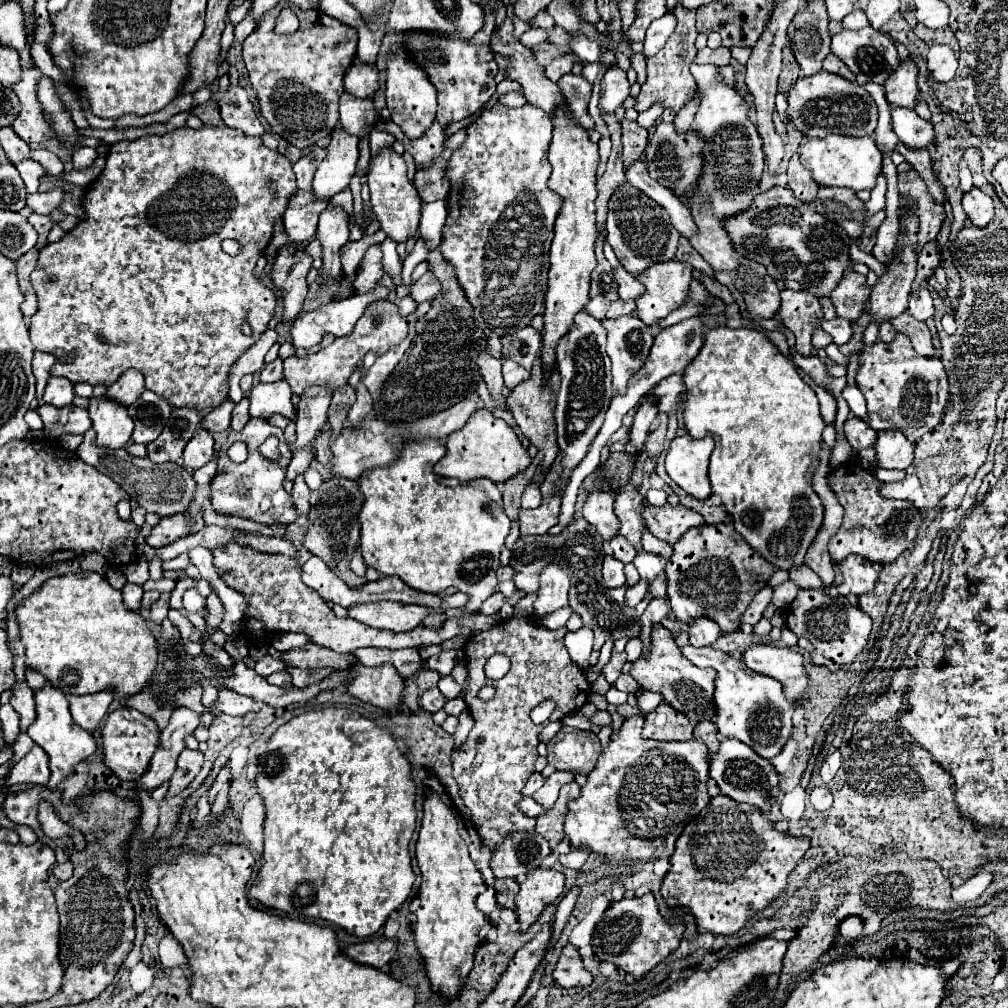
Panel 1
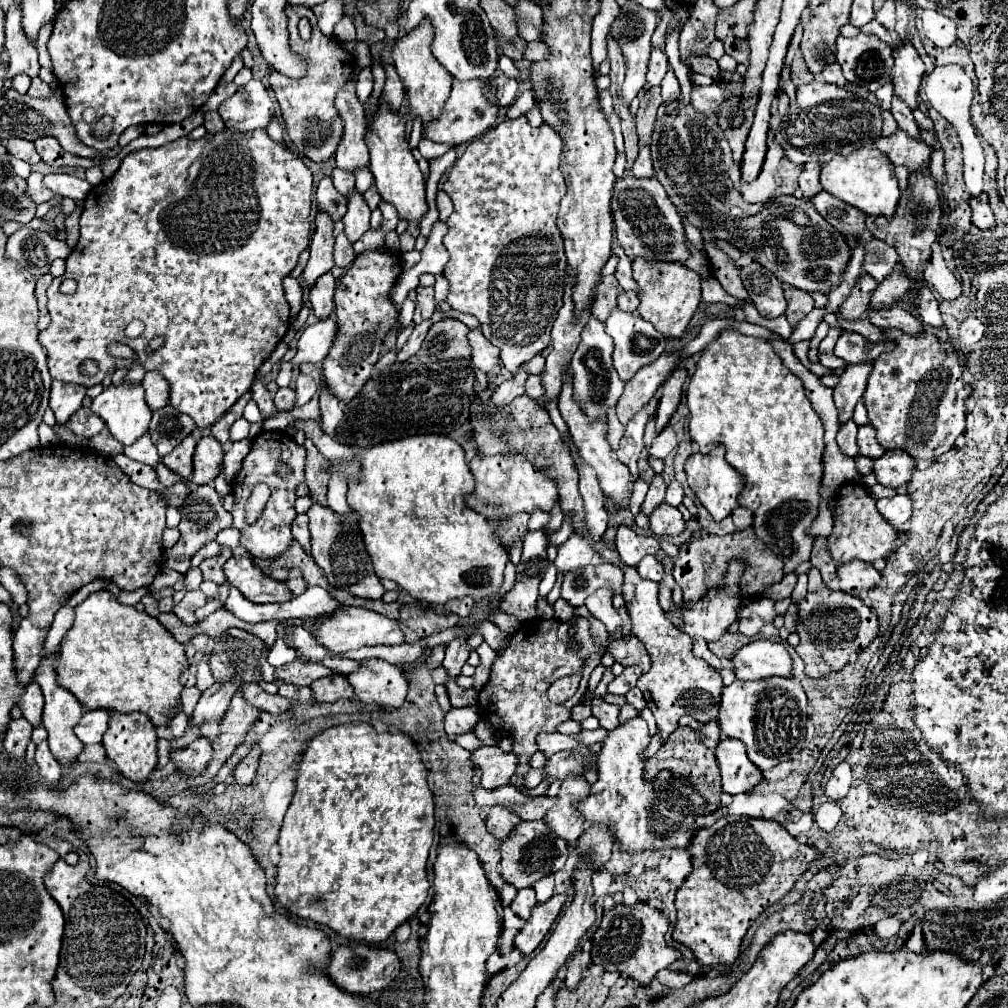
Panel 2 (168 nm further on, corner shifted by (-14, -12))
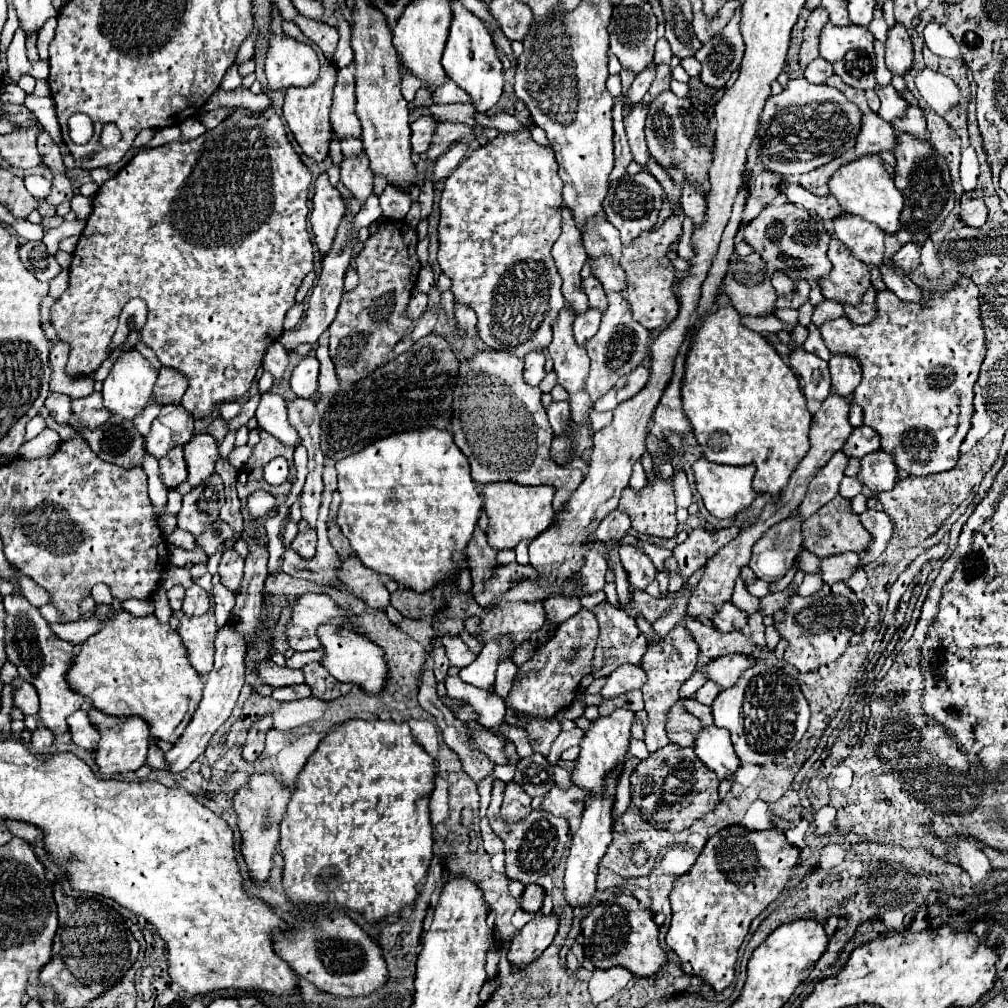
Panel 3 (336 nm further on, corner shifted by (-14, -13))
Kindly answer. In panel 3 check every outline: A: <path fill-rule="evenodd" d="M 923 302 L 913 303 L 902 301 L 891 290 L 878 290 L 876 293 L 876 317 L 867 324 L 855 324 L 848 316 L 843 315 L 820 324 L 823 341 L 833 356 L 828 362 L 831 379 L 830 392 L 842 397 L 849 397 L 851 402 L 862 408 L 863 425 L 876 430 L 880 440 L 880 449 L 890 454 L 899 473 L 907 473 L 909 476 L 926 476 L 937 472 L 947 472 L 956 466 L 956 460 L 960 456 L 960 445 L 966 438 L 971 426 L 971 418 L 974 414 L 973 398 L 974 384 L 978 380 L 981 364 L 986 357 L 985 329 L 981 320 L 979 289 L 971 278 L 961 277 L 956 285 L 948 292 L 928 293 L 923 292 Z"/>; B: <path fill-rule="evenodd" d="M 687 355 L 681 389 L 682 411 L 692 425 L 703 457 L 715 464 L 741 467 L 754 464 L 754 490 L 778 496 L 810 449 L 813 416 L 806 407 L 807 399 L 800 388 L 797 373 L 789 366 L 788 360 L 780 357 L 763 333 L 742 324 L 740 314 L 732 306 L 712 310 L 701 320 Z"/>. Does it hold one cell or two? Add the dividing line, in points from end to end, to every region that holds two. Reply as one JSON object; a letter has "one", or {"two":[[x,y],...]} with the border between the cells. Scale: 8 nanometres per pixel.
{"A":{"two":[[833,355],[851,355],[859,365],[861,370],[860,379],[851,392],[850,397]]},"B":"one"}

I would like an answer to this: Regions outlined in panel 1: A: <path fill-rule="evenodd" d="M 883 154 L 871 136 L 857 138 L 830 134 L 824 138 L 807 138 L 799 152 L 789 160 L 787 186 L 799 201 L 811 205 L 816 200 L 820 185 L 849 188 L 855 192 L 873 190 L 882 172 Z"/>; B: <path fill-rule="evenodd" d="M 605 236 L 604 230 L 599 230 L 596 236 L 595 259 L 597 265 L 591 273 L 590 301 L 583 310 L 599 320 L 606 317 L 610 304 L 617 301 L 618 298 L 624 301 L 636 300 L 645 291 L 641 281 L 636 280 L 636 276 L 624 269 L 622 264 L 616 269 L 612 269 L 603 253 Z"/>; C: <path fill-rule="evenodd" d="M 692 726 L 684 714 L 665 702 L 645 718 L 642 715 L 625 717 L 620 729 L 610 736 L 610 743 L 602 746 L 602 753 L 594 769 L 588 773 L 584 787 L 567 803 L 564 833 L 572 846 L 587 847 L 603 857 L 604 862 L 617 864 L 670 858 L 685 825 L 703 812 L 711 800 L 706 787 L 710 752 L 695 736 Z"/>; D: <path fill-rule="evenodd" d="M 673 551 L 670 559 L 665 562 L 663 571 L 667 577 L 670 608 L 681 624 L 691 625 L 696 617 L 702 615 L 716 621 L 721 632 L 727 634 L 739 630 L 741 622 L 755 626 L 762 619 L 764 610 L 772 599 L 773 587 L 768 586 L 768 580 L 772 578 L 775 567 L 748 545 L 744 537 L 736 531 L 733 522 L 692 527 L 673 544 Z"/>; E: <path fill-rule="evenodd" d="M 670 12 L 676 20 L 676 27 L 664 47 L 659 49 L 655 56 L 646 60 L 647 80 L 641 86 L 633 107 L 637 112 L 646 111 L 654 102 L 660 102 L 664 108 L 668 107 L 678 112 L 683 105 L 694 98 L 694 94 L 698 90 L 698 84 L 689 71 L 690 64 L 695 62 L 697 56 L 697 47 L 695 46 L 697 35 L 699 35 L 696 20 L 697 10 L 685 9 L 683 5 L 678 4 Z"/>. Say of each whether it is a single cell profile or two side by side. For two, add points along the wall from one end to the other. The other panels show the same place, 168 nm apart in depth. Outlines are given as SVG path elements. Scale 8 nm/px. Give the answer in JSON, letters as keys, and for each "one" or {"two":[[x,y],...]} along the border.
{"A":{"two":[[799,152],[799,161],[819,185]]},"B":{"two":[[613,269],[615,283],[619,297]]},"C":{"two":[[645,718],[641,730],[641,734],[645,738],[660,741],[695,738]]},"D":{"two":[[767,586],[760,588],[747,602],[747,606],[739,617],[740,622]]},"E":"one"}

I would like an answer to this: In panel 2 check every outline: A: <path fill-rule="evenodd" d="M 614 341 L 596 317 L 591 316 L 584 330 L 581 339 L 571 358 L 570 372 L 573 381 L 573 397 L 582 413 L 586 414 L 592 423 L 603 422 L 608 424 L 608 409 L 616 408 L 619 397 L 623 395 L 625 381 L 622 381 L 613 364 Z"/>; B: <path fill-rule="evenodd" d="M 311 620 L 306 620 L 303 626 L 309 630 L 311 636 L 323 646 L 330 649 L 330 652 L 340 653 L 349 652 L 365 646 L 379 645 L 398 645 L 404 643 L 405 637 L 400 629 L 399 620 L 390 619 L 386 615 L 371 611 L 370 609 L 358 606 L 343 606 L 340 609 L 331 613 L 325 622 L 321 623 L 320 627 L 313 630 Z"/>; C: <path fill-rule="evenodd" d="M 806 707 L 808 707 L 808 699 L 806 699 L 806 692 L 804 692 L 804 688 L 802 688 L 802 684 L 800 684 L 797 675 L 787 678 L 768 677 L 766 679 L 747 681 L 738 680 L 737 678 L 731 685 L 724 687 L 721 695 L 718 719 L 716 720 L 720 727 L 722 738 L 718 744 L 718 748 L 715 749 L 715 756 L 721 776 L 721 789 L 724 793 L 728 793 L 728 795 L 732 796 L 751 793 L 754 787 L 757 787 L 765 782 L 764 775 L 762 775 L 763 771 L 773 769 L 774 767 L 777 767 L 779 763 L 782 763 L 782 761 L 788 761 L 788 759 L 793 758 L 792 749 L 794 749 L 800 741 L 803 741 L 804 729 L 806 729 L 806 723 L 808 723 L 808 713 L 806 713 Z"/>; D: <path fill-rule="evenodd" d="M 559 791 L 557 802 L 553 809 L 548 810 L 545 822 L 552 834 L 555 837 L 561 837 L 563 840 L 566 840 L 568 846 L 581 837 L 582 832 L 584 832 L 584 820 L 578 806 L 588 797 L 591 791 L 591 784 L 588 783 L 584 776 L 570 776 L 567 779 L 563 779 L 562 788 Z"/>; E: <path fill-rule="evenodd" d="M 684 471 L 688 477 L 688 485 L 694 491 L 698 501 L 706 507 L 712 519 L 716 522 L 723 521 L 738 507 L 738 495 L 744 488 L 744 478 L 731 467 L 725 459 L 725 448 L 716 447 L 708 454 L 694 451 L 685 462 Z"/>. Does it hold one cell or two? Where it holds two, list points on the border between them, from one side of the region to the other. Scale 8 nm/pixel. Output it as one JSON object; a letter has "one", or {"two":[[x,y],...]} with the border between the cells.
{"A":"one","B":"one","C":{"two":[[722,736],[727,735],[739,740],[745,746],[748,758],[762,772]]},"D":"one","E":"one"}

